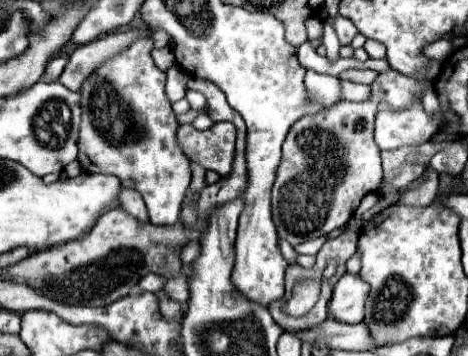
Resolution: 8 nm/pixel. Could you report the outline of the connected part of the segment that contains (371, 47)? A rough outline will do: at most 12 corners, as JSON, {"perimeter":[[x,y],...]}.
{"perimeter":[[368,39],[364,49],[370,58],[387,60],[385,46]]}

